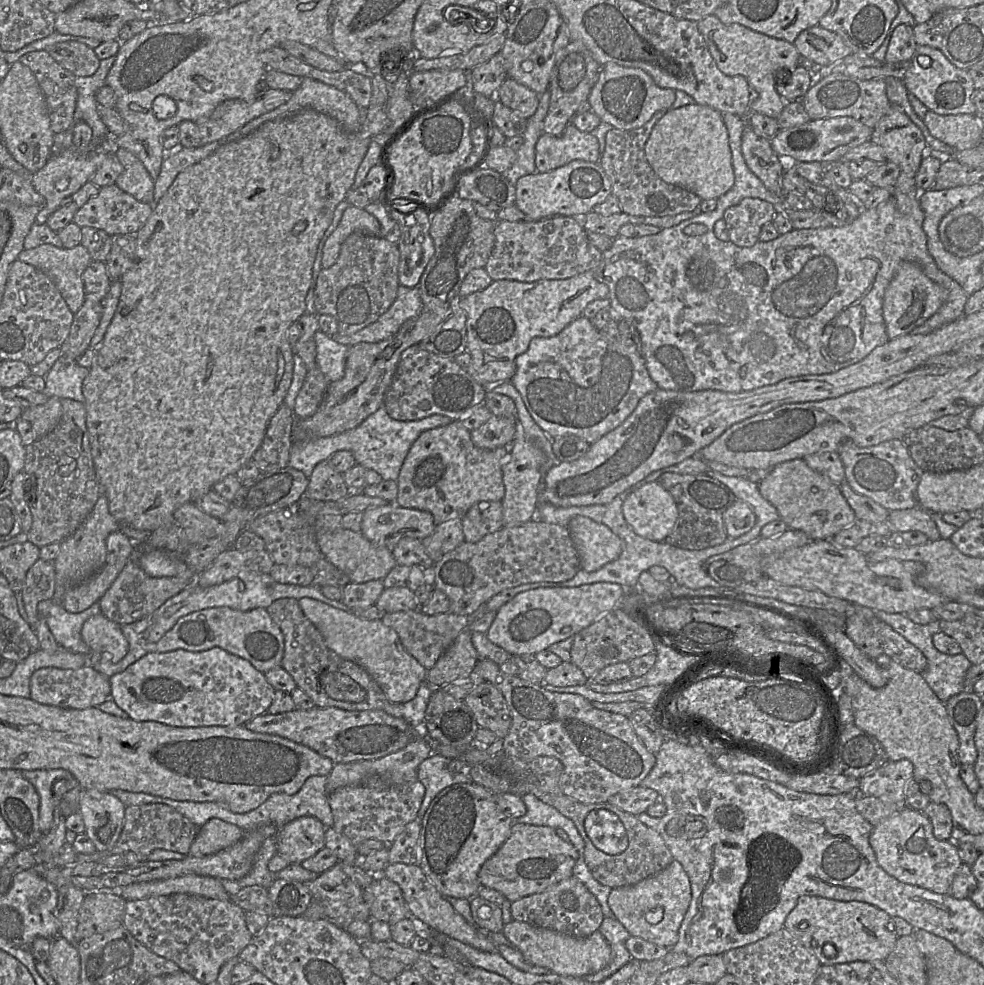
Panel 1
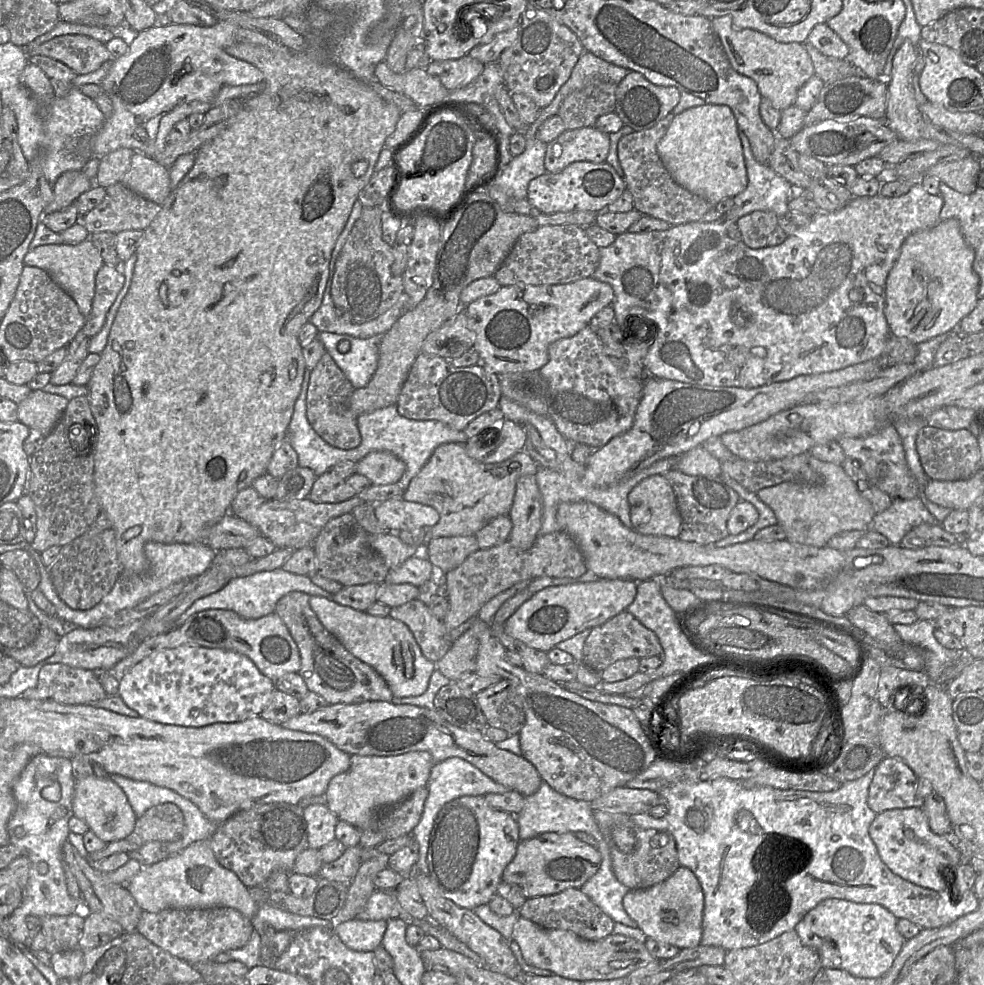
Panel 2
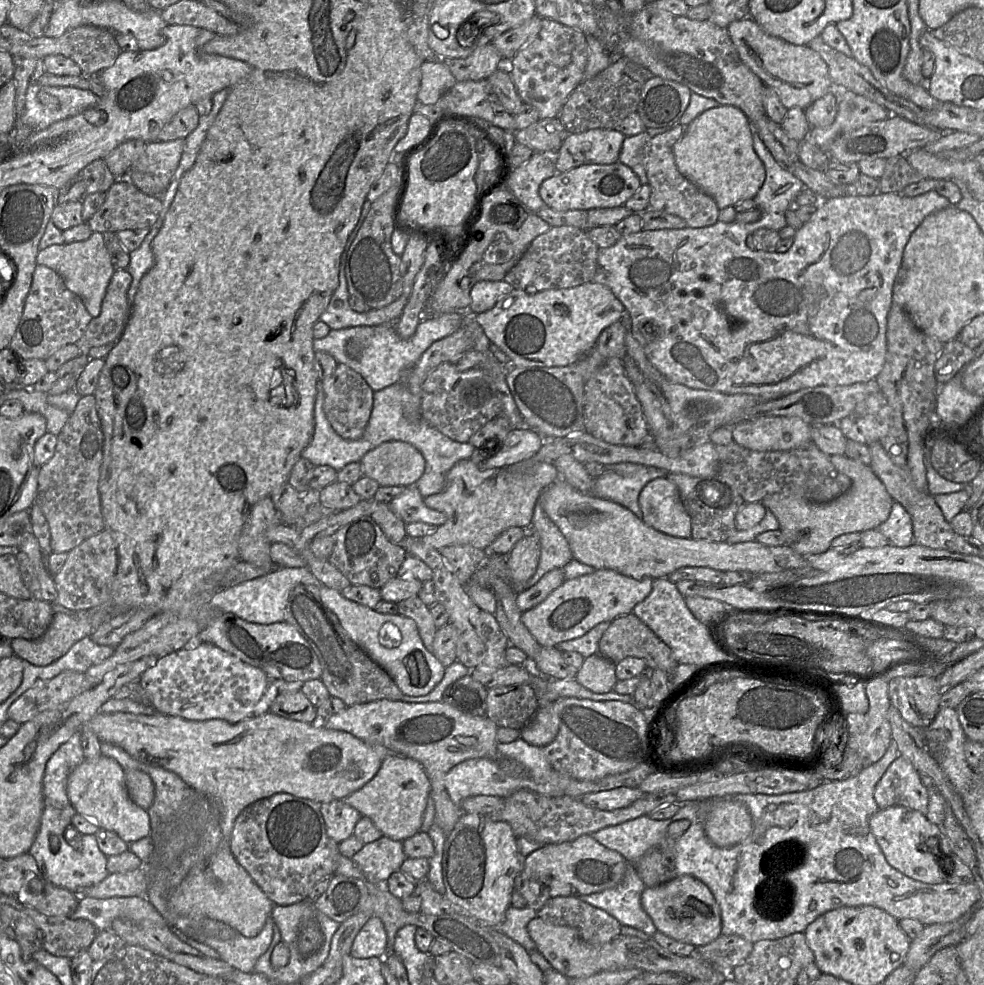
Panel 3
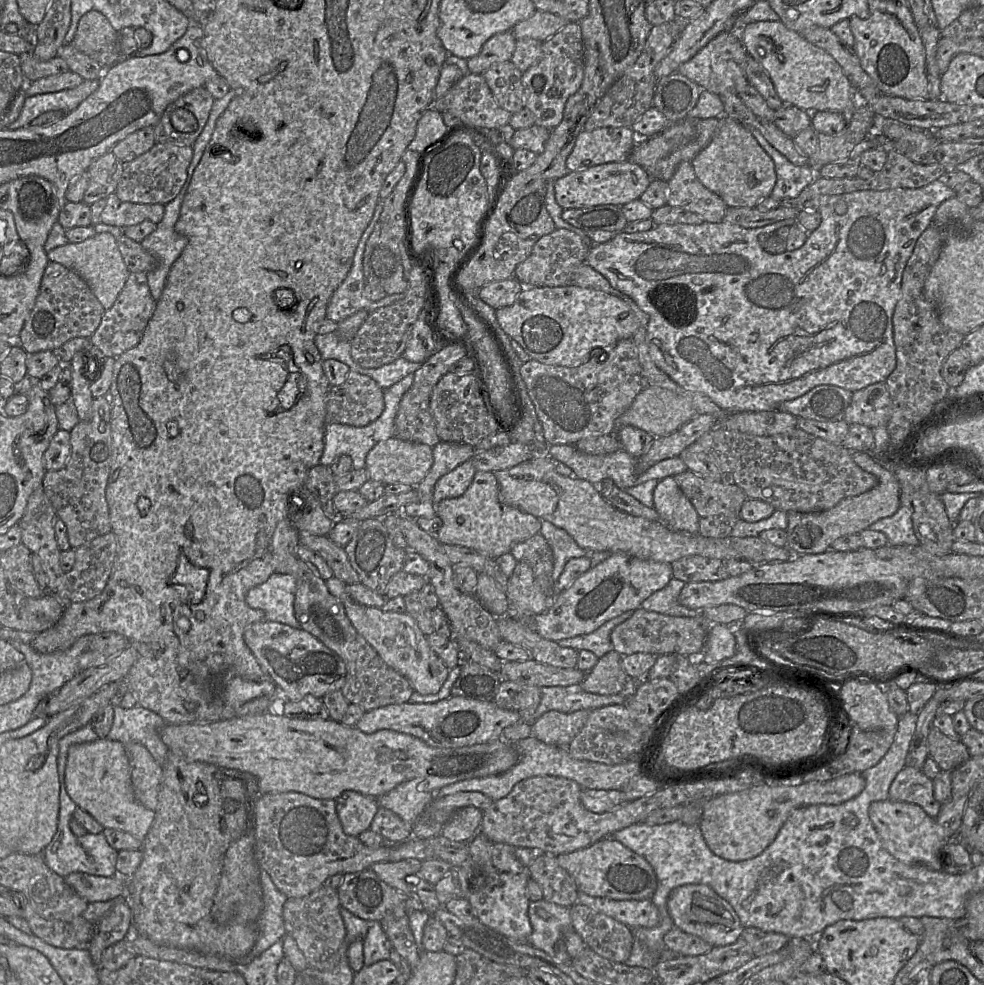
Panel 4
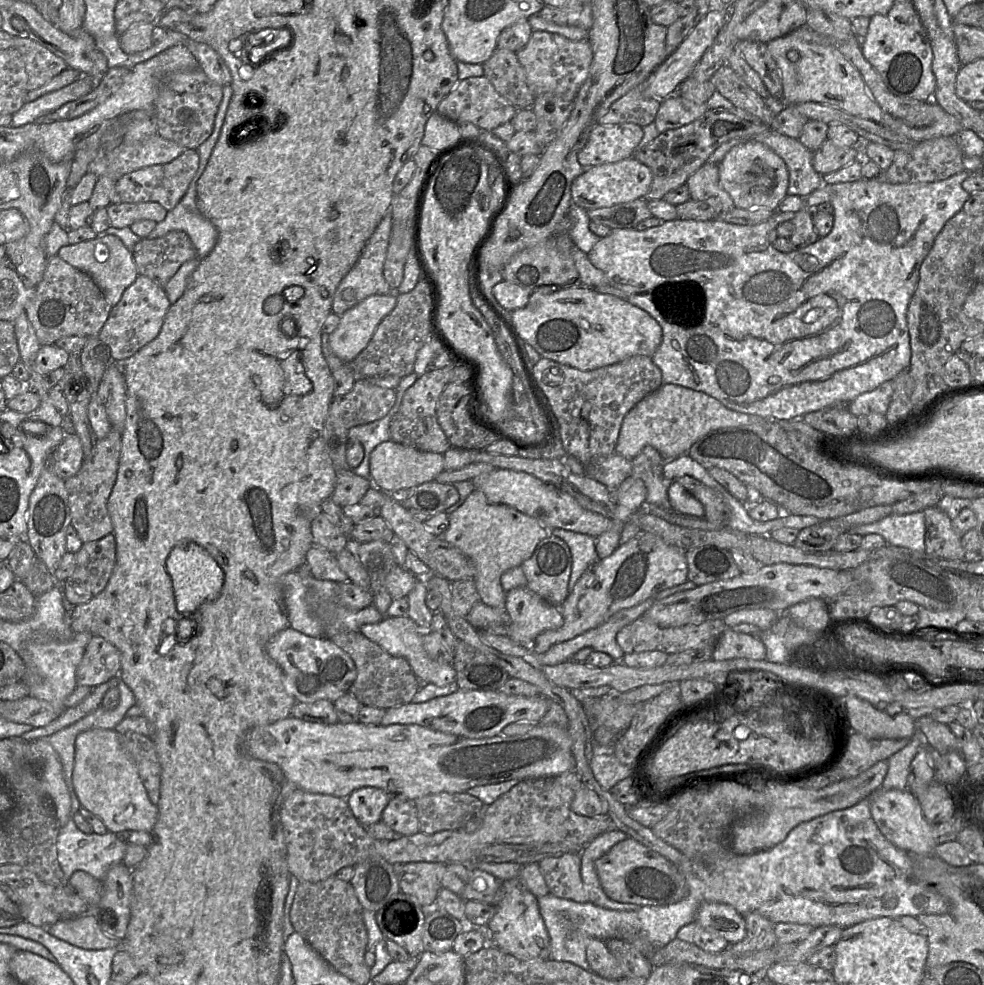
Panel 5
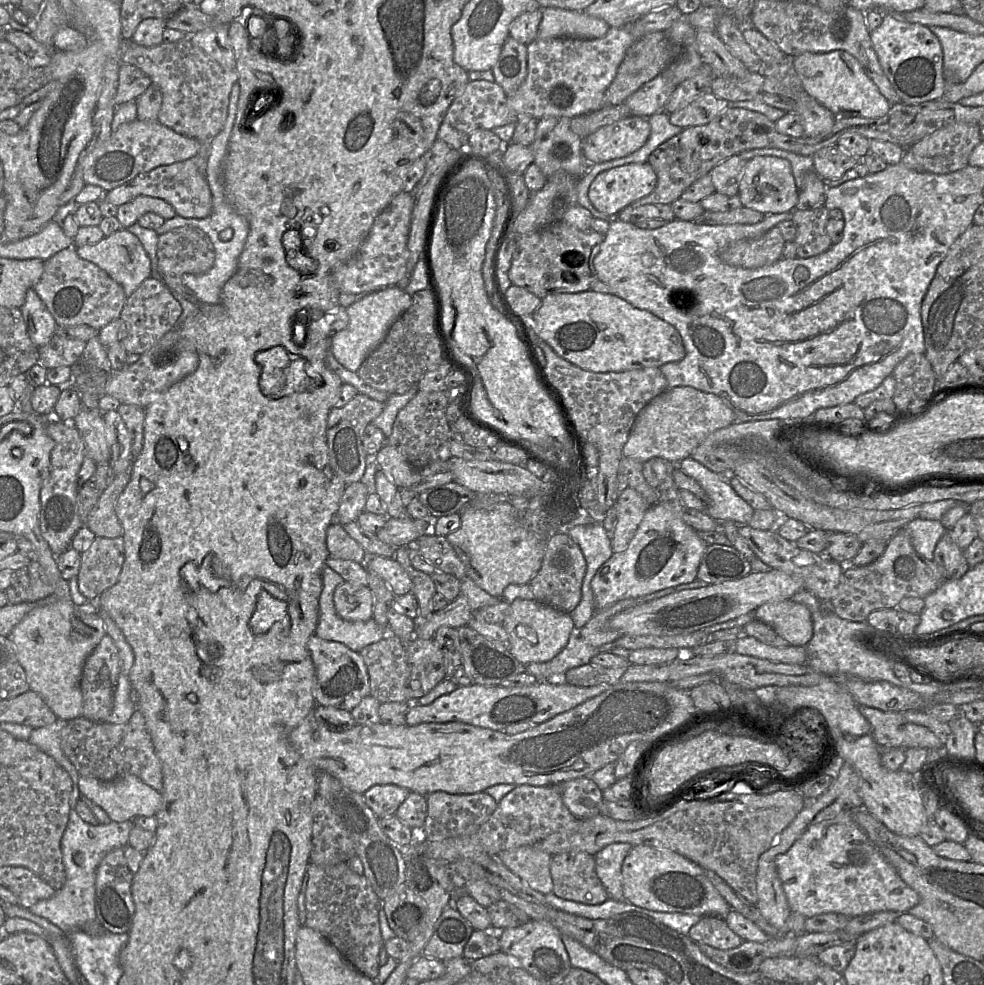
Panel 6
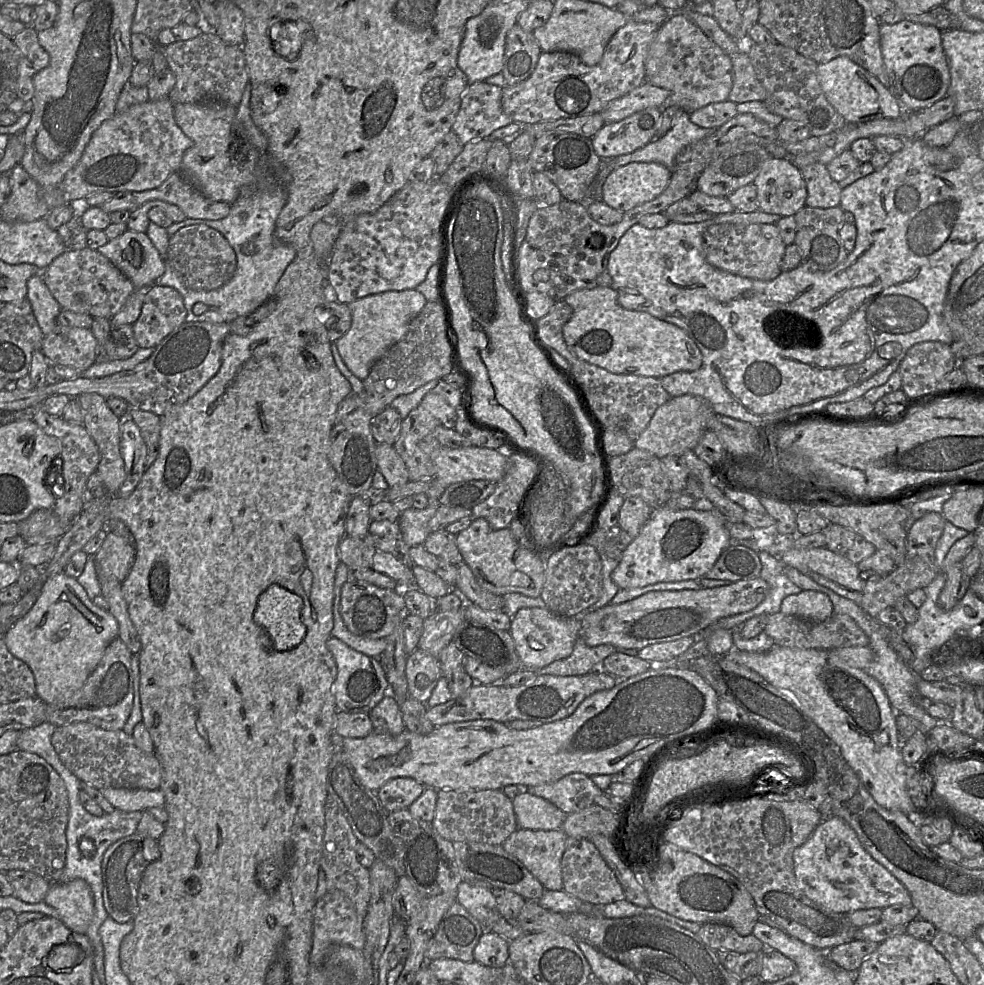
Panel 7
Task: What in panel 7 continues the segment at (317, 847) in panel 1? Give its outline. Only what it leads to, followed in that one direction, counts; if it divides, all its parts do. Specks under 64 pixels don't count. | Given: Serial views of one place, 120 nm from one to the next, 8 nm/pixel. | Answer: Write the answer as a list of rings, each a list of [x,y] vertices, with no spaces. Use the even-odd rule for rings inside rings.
[[[397,777],[388,780],[377,791],[377,796],[389,812],[408,808],[427,788],[410,777]]]

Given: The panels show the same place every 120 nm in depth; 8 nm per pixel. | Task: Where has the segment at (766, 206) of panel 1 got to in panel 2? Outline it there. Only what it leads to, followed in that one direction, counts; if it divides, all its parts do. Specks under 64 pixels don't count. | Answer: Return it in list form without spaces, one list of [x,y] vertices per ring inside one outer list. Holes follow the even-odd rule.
[[[754,211],[740,217],[736,222],[741,240],[752,249],[764,248],[768,239],[778,227],[778,216],[773,212]]]

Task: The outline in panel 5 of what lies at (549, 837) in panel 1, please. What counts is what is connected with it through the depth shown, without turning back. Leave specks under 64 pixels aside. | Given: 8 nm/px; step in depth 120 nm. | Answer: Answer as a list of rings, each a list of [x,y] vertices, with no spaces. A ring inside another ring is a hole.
[[[627,837],[595,862],[605,894],[612,900],[639,906],[663,906],[676,903],[687,895],[687,886],[677,867],[664,856]]]

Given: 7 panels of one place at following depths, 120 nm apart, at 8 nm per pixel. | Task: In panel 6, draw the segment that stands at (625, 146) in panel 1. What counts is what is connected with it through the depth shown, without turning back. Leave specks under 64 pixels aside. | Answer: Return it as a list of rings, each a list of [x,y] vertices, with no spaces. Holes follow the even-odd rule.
[[[735,155],[716,165],[708,173],[715,191],[726,196],[738,195],[741,176],[748,161]]]

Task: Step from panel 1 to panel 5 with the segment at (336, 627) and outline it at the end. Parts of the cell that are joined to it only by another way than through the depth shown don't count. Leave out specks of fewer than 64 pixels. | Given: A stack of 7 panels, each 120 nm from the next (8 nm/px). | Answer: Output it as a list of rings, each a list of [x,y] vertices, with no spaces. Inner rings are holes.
[[[385,616],[378,623],[365,624],[359,632],[382,647],[387,653],[407,660],[413,673],[421,683],[432,683],[444,687],[456,681],[456,671],[451,663],[439,662],[429,657],[422,644],[422,631],[417,624],[406,616]]]

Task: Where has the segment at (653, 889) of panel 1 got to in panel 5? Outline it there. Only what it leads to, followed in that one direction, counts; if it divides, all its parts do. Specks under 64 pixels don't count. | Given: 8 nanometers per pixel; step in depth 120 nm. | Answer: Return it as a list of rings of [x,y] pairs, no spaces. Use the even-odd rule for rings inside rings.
[[[703,902],[696,912],[694,921],[709,933],[722,937],[729,943],[739,942],[746,935],[743,915],[725,903]]]

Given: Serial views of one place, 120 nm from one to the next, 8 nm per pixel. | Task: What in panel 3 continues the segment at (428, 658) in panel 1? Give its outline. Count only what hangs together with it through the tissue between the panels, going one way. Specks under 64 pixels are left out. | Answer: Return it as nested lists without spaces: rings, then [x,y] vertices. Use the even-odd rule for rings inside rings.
[[[415,596],[397,603],[397,609],[397,614],[415,621],[425,648],[432,652],[432,643],[437,628],[430,613],[430,608],[418,596]]]

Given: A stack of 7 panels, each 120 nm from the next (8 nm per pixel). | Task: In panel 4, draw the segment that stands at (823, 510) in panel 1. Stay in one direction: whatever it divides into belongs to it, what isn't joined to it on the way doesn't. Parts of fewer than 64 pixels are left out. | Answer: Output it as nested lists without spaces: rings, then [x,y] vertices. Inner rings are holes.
[[[851,452],[851,457],[861,469],[873,474],[878,479],[878,484],[865,493],[840,501],[829,510],[816,513],[786,512],[787,546],[794,552],[798,554],[824,553],[831,548],[836,539],[846,535],[860,534],[875,522],[891,517],[900,508],[900,487],[893,471],[871,453]]]

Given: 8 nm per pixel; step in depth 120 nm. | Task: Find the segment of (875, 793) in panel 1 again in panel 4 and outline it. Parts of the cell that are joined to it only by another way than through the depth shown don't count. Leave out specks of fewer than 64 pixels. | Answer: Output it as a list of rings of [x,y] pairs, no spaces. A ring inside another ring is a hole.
[[[905,766],[894,778],[889,788],[889,799],[920,806],[932,818],[938,816],[942,804],[933,795],[933,780],[921,770]]]

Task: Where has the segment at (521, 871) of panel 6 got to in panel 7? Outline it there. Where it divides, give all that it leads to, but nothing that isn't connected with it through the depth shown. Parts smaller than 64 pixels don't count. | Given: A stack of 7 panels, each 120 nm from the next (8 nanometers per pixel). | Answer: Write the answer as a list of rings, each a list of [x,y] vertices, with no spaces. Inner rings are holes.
[[[519,828],[503,843],[506,852],[516,857],[537,878],[545,890],[563,890],[561,859],[568,836],[561,829]]]

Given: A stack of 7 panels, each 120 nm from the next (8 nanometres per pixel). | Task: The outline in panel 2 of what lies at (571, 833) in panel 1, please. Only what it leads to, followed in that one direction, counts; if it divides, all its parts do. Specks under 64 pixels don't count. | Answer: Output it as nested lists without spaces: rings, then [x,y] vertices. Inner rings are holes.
[[[543,781],[535,793],[525,797],[524,807],[516,815],[516,822],[520,840],[527,840],[546,832],[584,832],[592,835],[598,843],[602,840],[602,832],[595,821],[591,803],[560,794]]]

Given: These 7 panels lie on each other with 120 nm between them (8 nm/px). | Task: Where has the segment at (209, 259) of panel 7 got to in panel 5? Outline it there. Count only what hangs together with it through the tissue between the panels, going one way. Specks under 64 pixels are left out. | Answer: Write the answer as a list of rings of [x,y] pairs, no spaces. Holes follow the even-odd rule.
[[[180,230],[170,231],[160,238],[141,239],[131,250],[139,274],[162,287],[183,263],[197,258],[190,237]]]

